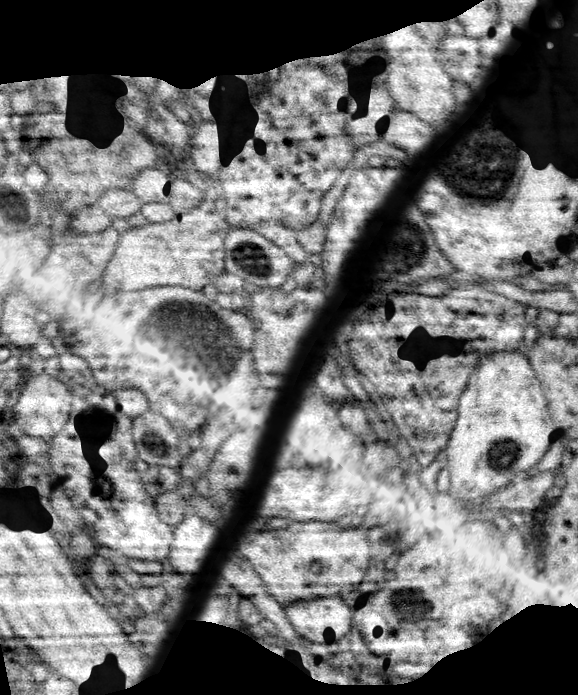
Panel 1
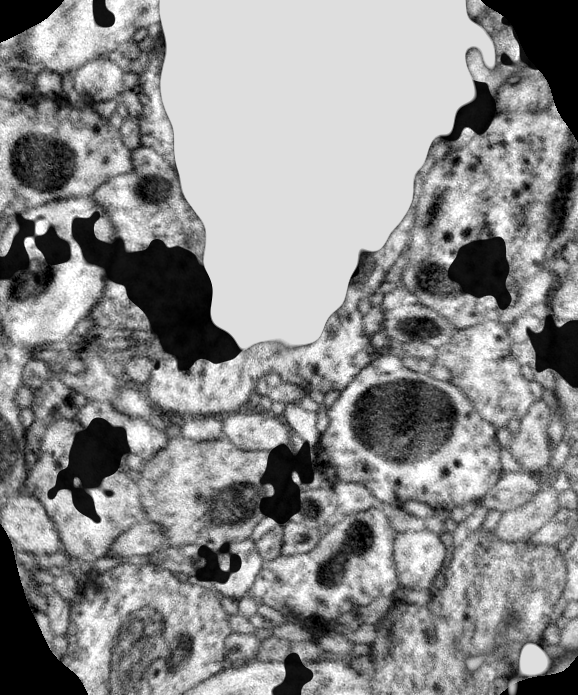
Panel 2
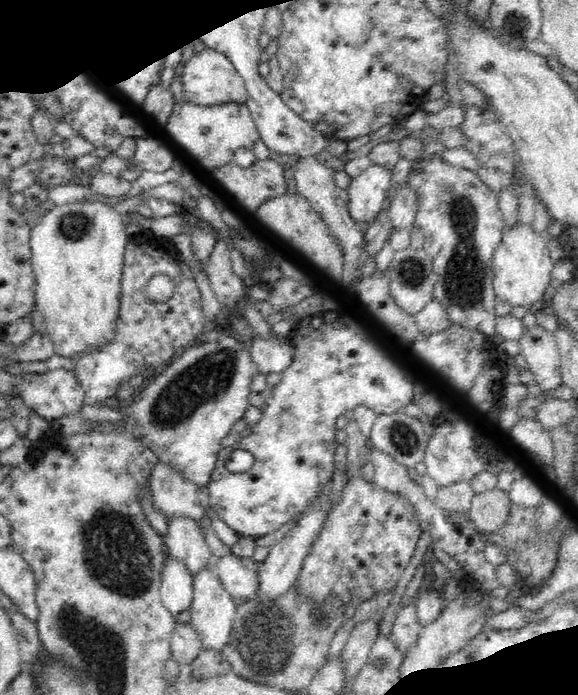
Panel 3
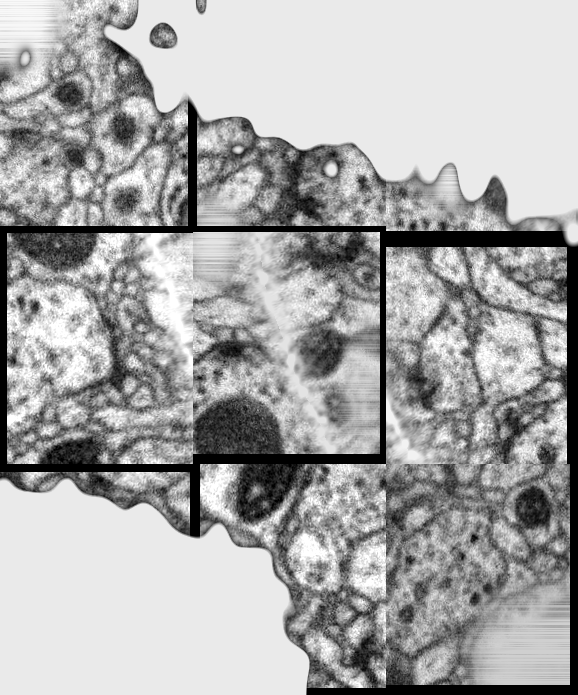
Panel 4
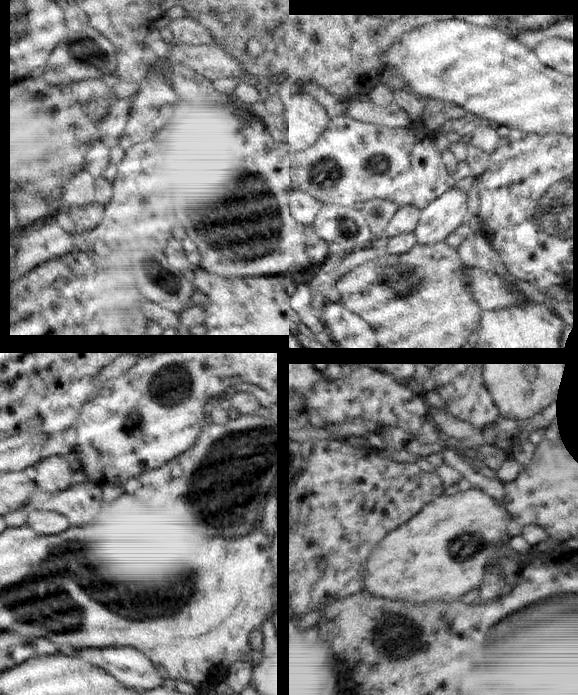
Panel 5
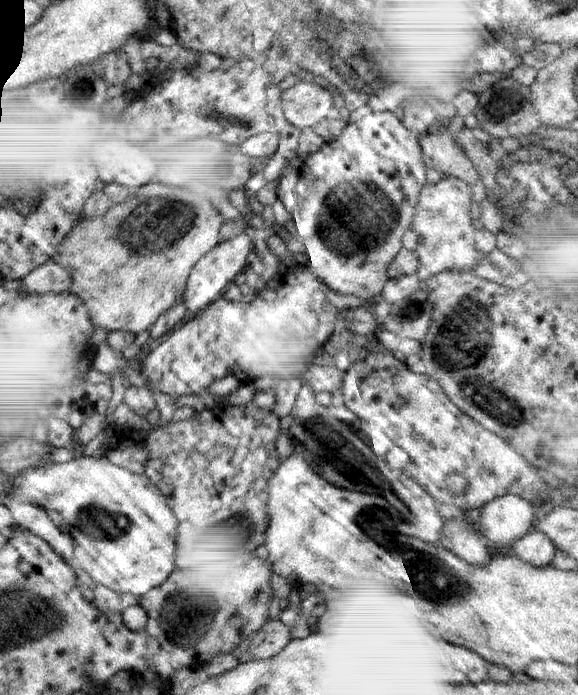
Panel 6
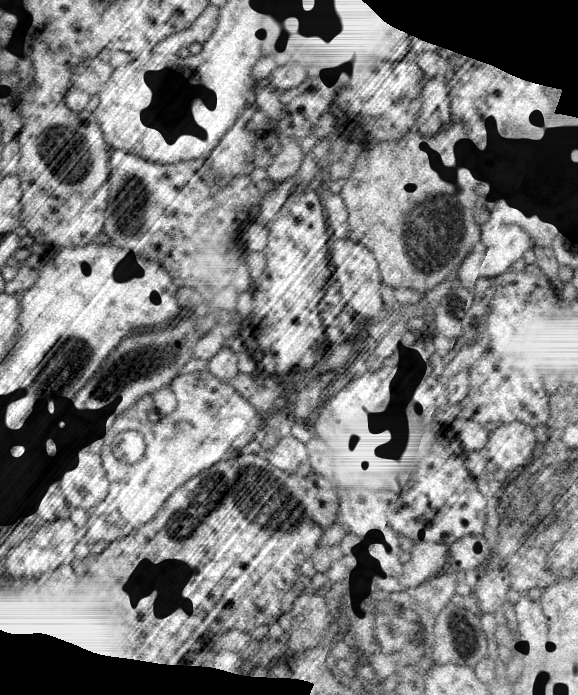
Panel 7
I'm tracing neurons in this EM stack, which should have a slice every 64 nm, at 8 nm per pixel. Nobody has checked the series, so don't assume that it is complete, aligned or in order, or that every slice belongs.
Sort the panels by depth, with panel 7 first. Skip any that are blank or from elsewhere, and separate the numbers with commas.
7, 6, 2, 5, 1, 4, 3

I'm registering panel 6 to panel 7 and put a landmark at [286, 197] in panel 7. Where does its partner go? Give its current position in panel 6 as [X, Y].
[162, 384]

